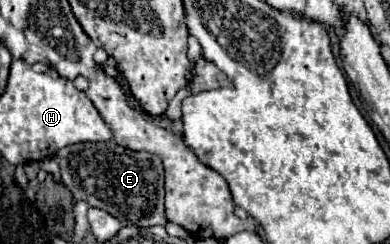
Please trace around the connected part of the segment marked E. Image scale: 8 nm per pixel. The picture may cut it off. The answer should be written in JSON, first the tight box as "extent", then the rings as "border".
{"extent":[54,140,166,228],"border":[[[114,140],[110,142],[78,142],[70,144],[54,154],[54,160],[60,166],[60,176],[64,186],[70,188],[74,200],[86,200],[90,206],[96,206],[100,210],[106,210],[108,214],[116,216],[122,226],[134,224],[140,228],[146,226],[156,226],[156,224],[166,224],[166,214],[164,214],[164,168],[162,160],[150,152],[136,152],[118,146]]]}

